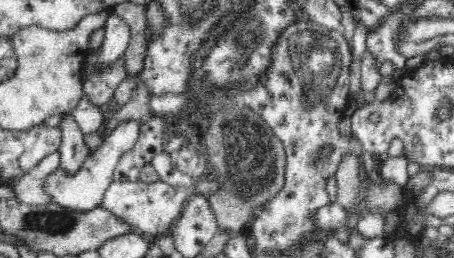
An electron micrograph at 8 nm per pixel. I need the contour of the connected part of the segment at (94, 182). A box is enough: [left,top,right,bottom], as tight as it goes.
[42,121,140,212]

